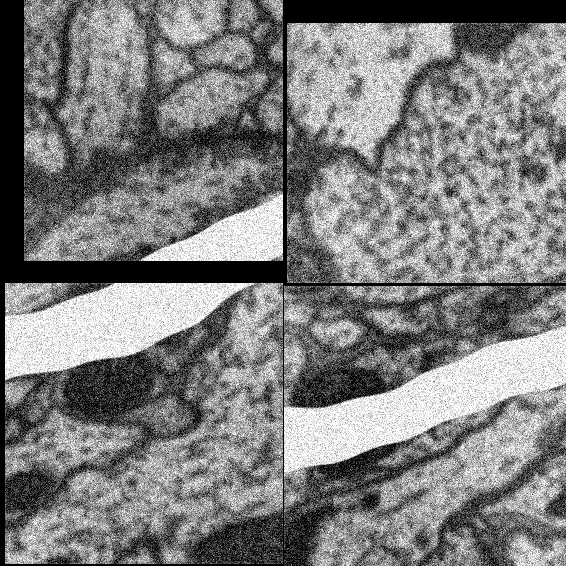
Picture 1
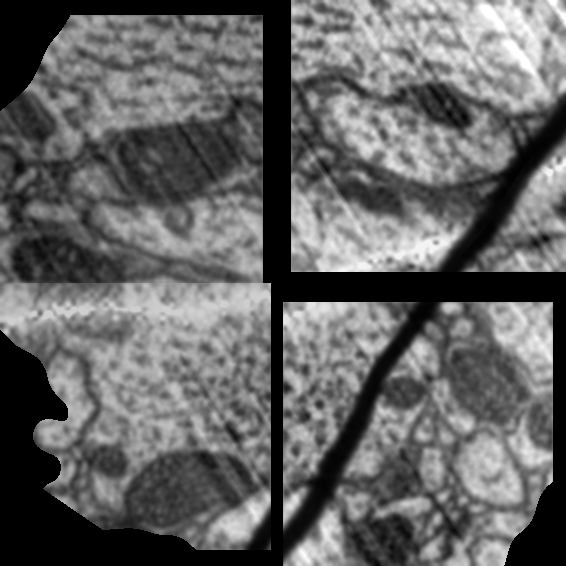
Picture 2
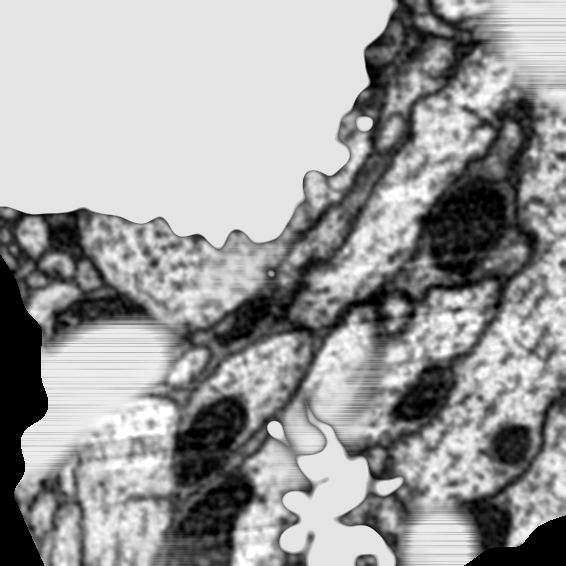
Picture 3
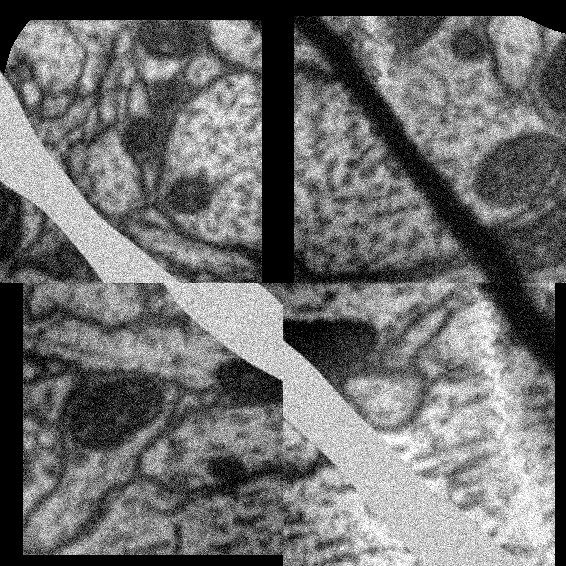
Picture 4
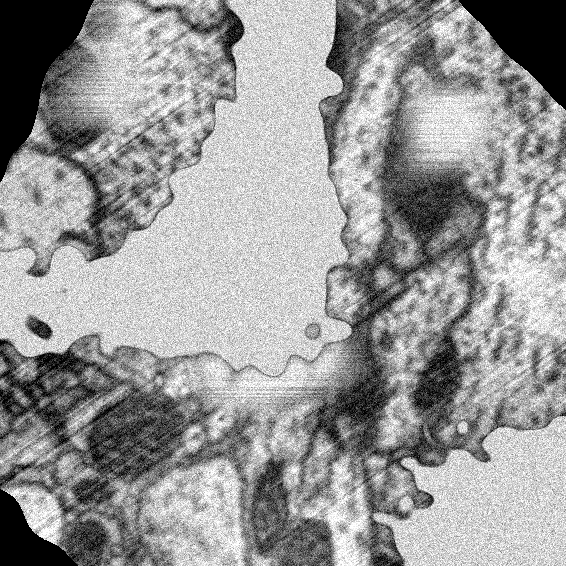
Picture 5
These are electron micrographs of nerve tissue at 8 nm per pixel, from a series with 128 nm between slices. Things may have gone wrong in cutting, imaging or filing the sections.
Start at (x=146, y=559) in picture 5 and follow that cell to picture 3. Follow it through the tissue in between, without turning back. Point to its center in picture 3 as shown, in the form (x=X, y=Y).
(x=66, y=478)

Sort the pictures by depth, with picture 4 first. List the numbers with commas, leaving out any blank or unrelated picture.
4, 2, 5, 3, 1

